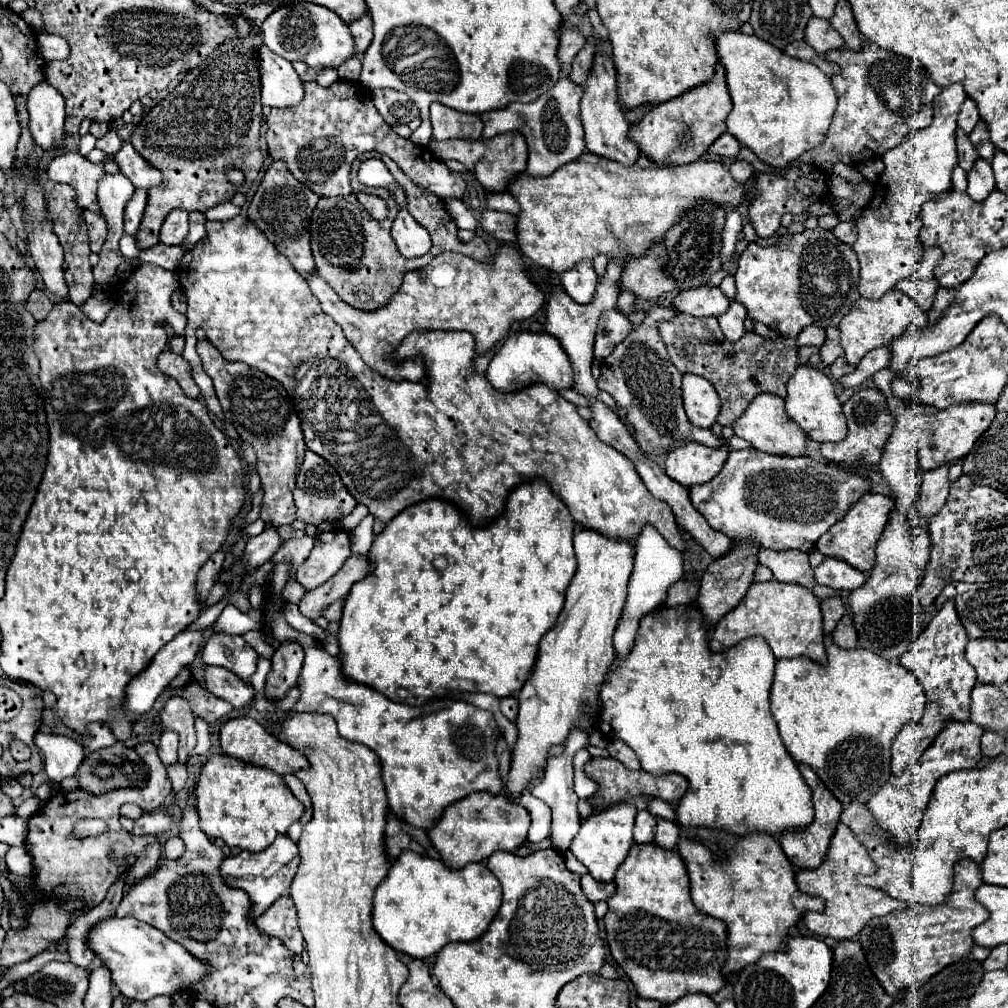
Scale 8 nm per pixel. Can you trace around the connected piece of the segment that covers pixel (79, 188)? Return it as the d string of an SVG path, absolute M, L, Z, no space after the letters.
M65 152L49 164L47 176L51 182L65 182L75 188L75 202L81 210L99 212L97 182L105 174L101 164L93 164L79 152Z

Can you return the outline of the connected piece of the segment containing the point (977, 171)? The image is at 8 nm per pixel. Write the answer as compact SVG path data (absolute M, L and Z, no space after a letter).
M977 160L967 178L969 178L967 192L973 198L973 202L983 202L995 190L993 168L985 160Z

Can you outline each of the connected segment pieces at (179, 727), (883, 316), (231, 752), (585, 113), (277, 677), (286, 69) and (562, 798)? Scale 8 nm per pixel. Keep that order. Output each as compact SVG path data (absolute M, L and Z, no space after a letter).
M170 698L161 712L161 726L179 734L179 762L187 762L195 748L195 718L185 698Z
M889 290L889 294L885 294L879 300L865 300L859 298L857 302L853 302L851 310L841 318L839 322L839 330L841 330L841 346L845 350L845 358L849 364L857 364L861 362L861 358L875 348L887 346L893 338L905 334L905 330L915 324L915 326L925 326L927 324L927 316L923 320L923 312L919 310L919 306L909 300L905 294L901 294L899 290Z
M243 716L243 718L235 718L235 720L229 720L221 726L221 732L219 732L219 738L221 738L221 750L227 754L227 756L233 756L237 760L243 760L247 764L253 764L253 766L259 766L259 768L267 768L267 770L273 770L275 774L279 776L285 776L285 774L293 774L297 770L303 770L303 768L309 768L309 760L295 748L291 748L289 744L277 740L273 734L269 734L257 720L249 718L249 716Z
M597 52L593 56L593 66L587 76L587 84L581 98L581 122L585 128L585 140L587 140L589 152L615 160L625 166L633 166L639 158L639 148L627 138L629 122L625 120L625 112L621 110L621 106L617 104L617 82L615 82L617 76L615 74L617 72L613 66L613 58L609 54Z
M295 642L281 644L273 654L273 668L265 680L265 698L283 700L289 688L297 684L301 664L303 664L303 648Z
M267 46L257 50L261 64L261 102L271 108L295 106L303 100L303 82L291 62L273 54Z
M573 730L569 740L565 742L565 754L559 756L559 758L549 758L547 762L547 770L545 770L545 778L543 782L539 782L531 794L539 800L543 800L549 808L551 808L551 814L553 814L553 822L551 822L551 834L549 834L549 840L553 842L553 850L557 850L559 854L565 854L571 846L571 840L573 836L577 834L579 826L581 826L581 818L577 814L577 794L573 792L573 754L587 746L587 740L589 740L589 734L585 730Z

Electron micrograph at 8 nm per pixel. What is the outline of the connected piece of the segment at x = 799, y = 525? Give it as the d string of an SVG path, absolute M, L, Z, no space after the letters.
M745 448L745 450L731 450L723 470L713 480L701 486L689 488L689 496L691 496L693 506L705 516L709 526L713 530L727 534L733 540L745 540L745 542L753 540L757 546L769 548L775 552L801 550L809 554L815 542L835 522L839 522L847 514L847 510L869 490L871 490L871 484L867 482L867 478L817 462L811 456L789 458L789 456L765 454L755 448Z

